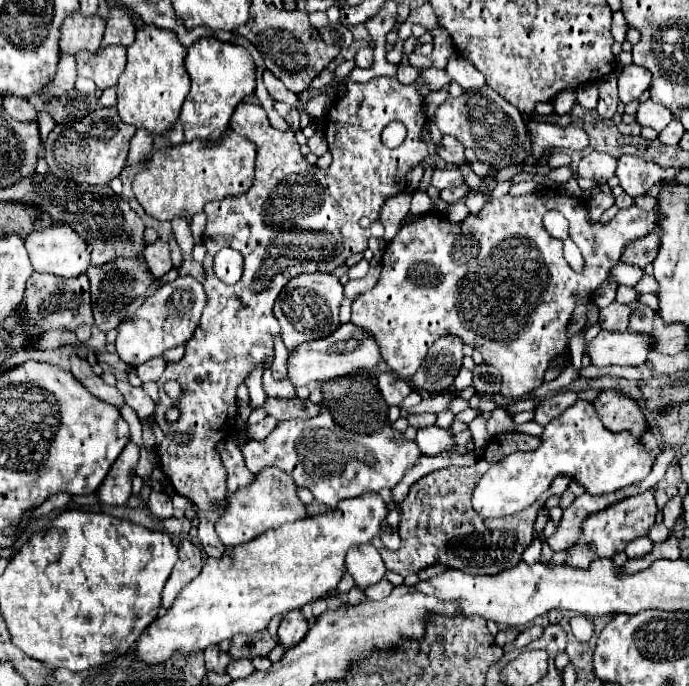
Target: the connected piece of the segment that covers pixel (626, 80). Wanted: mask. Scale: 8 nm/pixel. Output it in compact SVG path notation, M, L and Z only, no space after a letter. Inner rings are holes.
M627 65L621 69L619 75L619 99L621 103L631 103L641 97L643 91L647 91L651 85L651 73L641 65Z

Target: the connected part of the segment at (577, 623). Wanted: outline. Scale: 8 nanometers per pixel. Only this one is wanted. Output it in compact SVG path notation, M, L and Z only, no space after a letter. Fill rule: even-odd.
M577 615L577 617L571 617L569 619L569 627L571 627L571 633L573 637L579 641L579 643L589 643L593 633L595 633L595 625L591 619L583 617L583 615Z

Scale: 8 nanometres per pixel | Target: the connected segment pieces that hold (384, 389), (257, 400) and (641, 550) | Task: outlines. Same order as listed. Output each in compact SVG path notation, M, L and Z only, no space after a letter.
M391 371L377 375L377 387L379 387L383 399L387 401L387 405L399 405L399 403L411 393L409 381L399 379L399 377L397 377L395 373L391 373Z
M255 371L253 375L251 375L251 379L247 379L245 381L247 383L247 387L249 387L249 395L251 395L251 405L257 409L257 407L261 407L263 405L263 401L265 401L265 391L263 391L263 385L261 385L261 371Z
M639 537L639 539L635 539L627 545L625 553L627 553L629 559L631 557L641 557L641 555L647 555L647 551L651 551L651 547L653 547L653 541L649 537Z

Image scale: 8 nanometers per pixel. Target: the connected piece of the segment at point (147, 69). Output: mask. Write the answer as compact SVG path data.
M145 25L137 31L135 43L127 47L127 67L117 83L117 111L123 123L147 129L153 135L165 135L173 129L189 91L183 59L185 47L171 31L155 25Z

